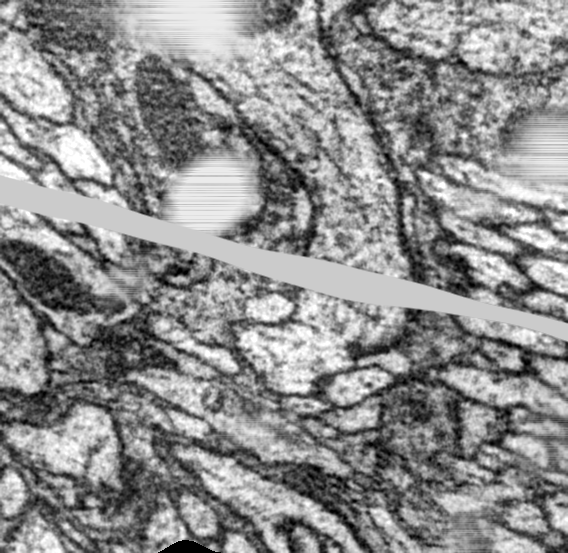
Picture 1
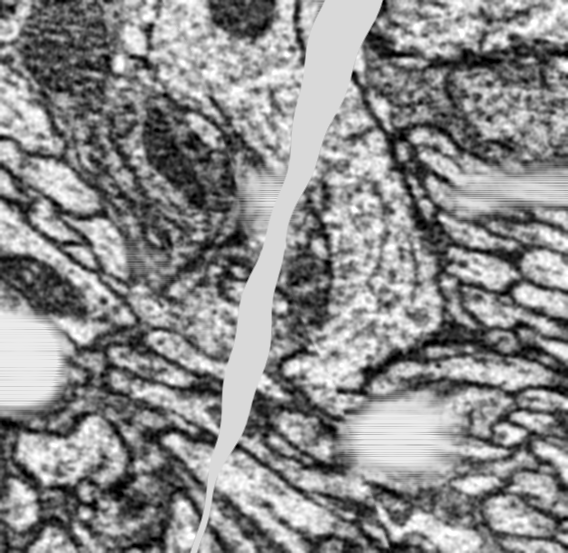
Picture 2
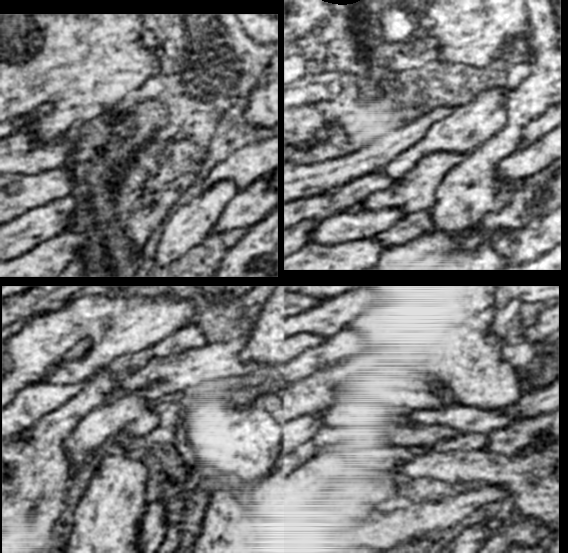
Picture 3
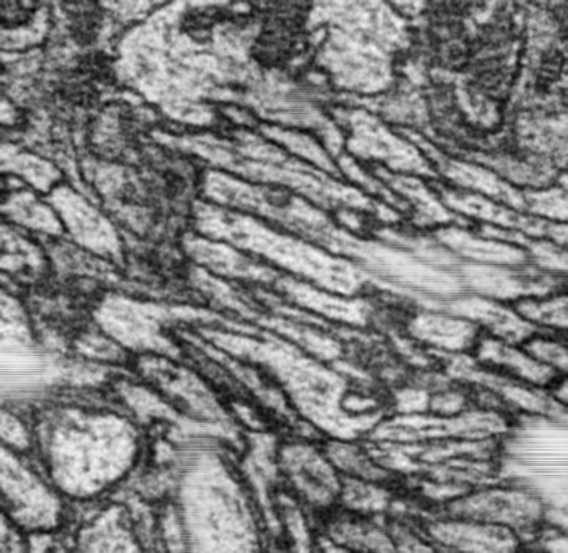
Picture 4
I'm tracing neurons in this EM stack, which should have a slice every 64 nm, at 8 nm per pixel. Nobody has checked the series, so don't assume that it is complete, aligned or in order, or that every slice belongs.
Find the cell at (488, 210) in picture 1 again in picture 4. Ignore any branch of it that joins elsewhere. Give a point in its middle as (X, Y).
(428, 212)

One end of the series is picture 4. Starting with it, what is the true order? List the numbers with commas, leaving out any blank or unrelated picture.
4, 3, 2, 1

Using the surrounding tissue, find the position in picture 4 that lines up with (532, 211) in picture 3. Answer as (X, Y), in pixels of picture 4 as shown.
(322, 238)

